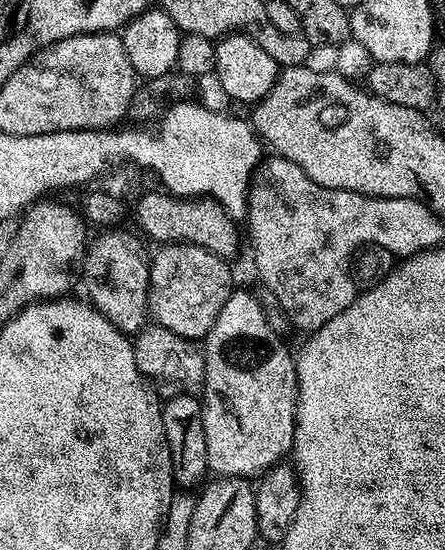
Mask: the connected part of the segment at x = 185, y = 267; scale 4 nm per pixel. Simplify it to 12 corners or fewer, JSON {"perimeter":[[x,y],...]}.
{"perimeter":[[196,244],[149,260],[158,327],[209,334],[233,291],[228,261]]}

